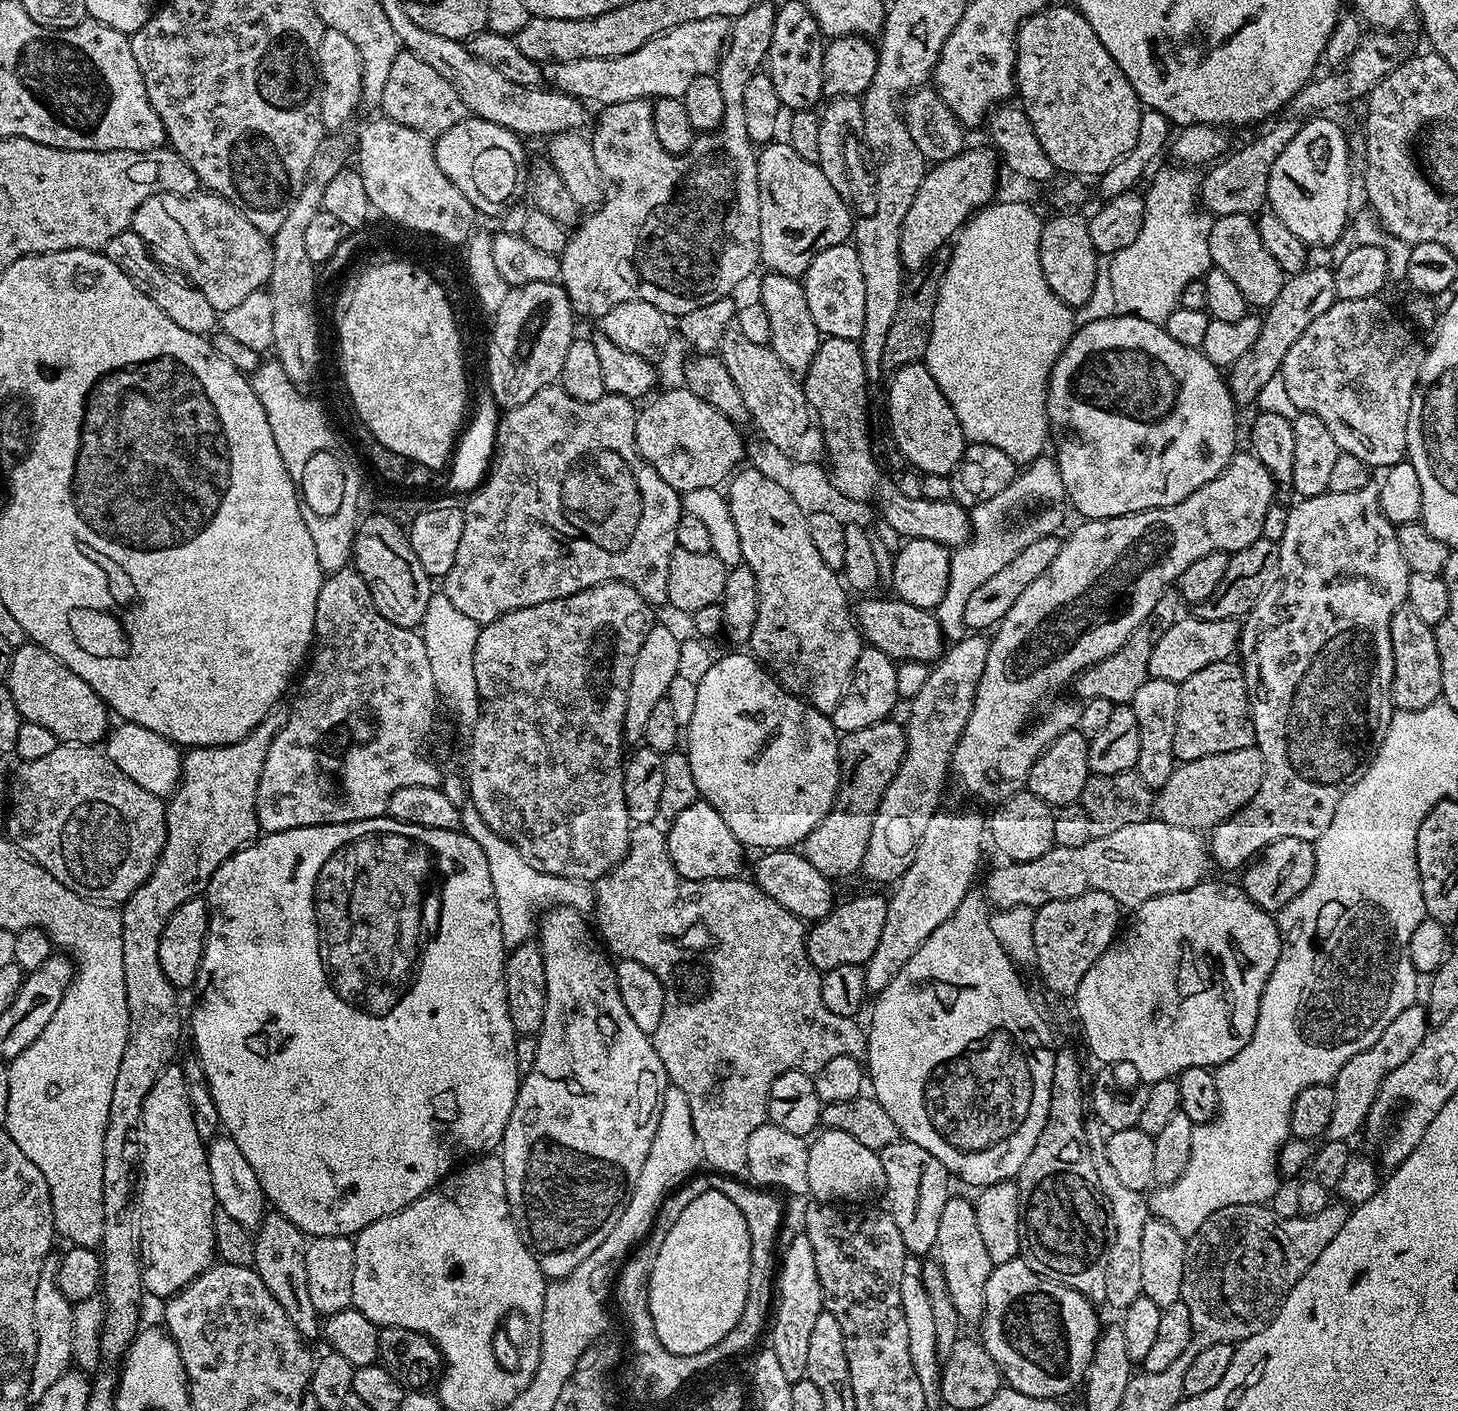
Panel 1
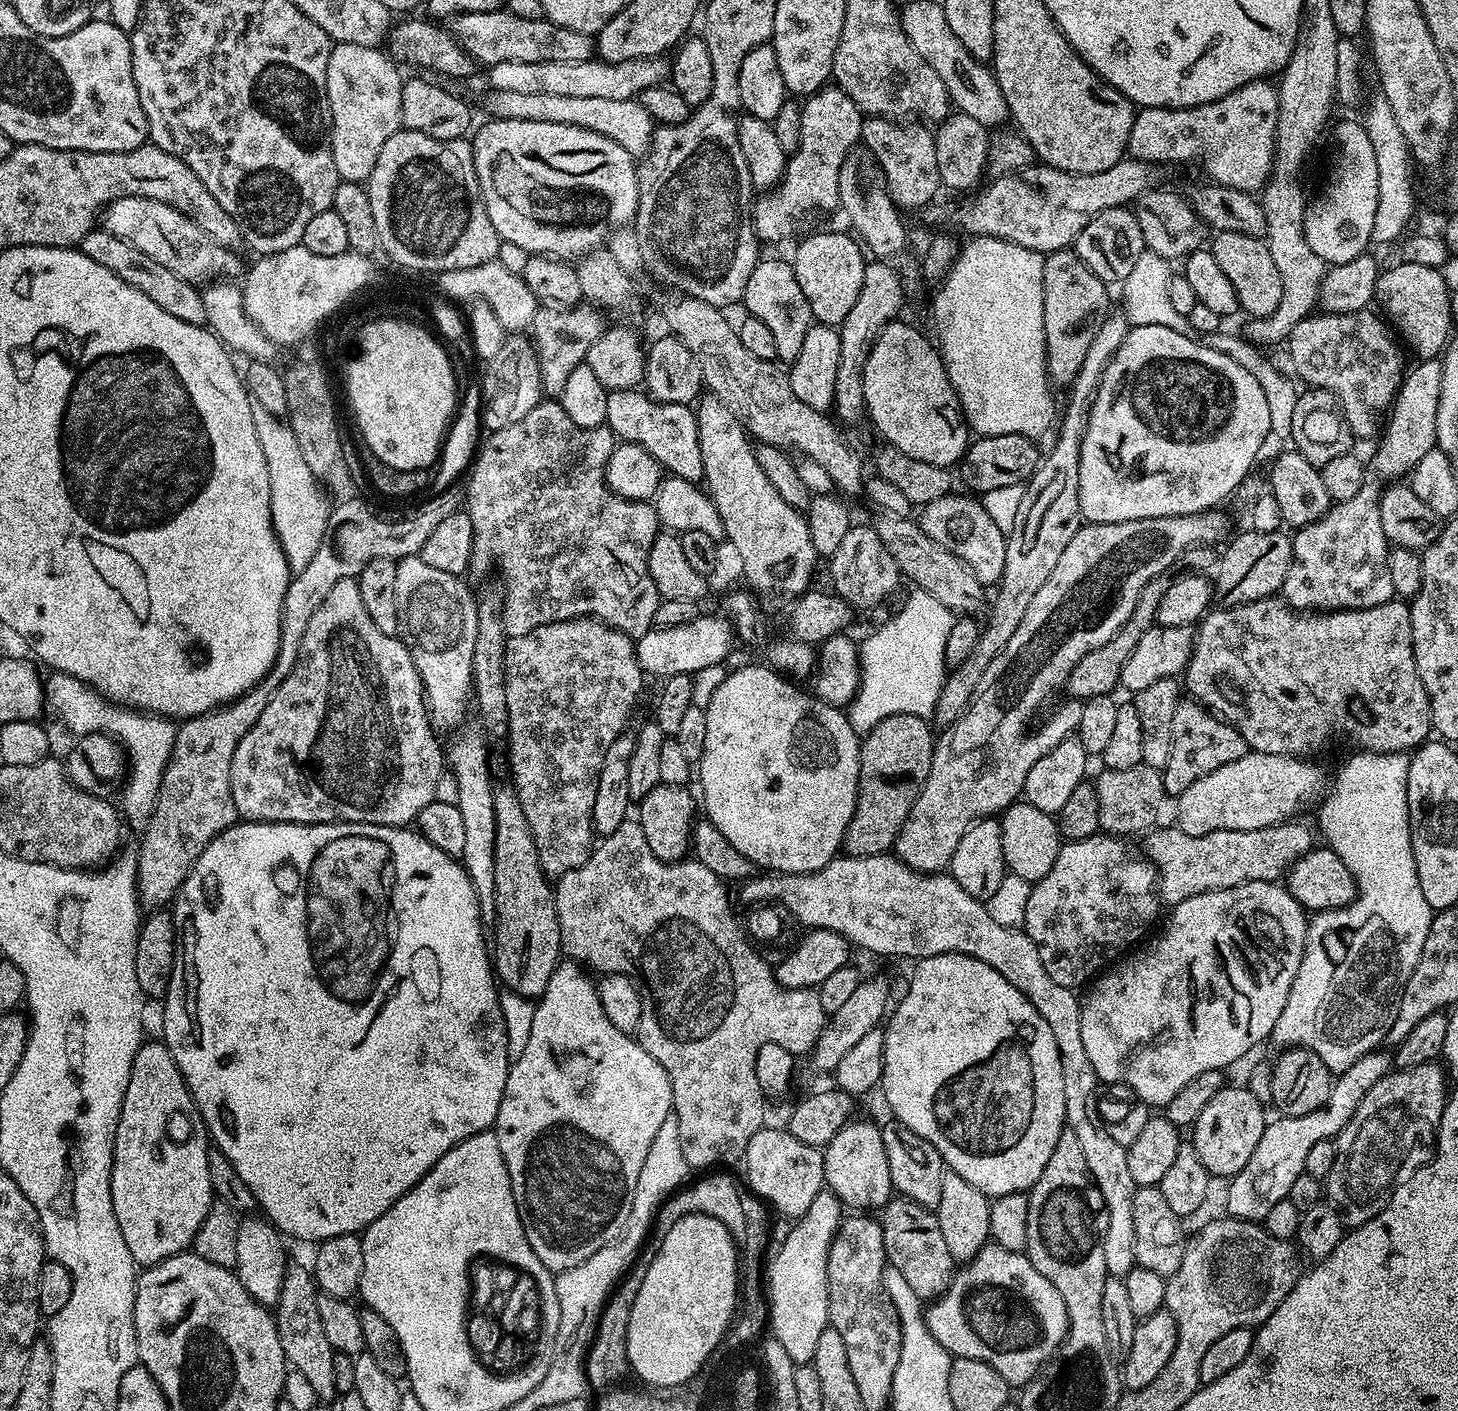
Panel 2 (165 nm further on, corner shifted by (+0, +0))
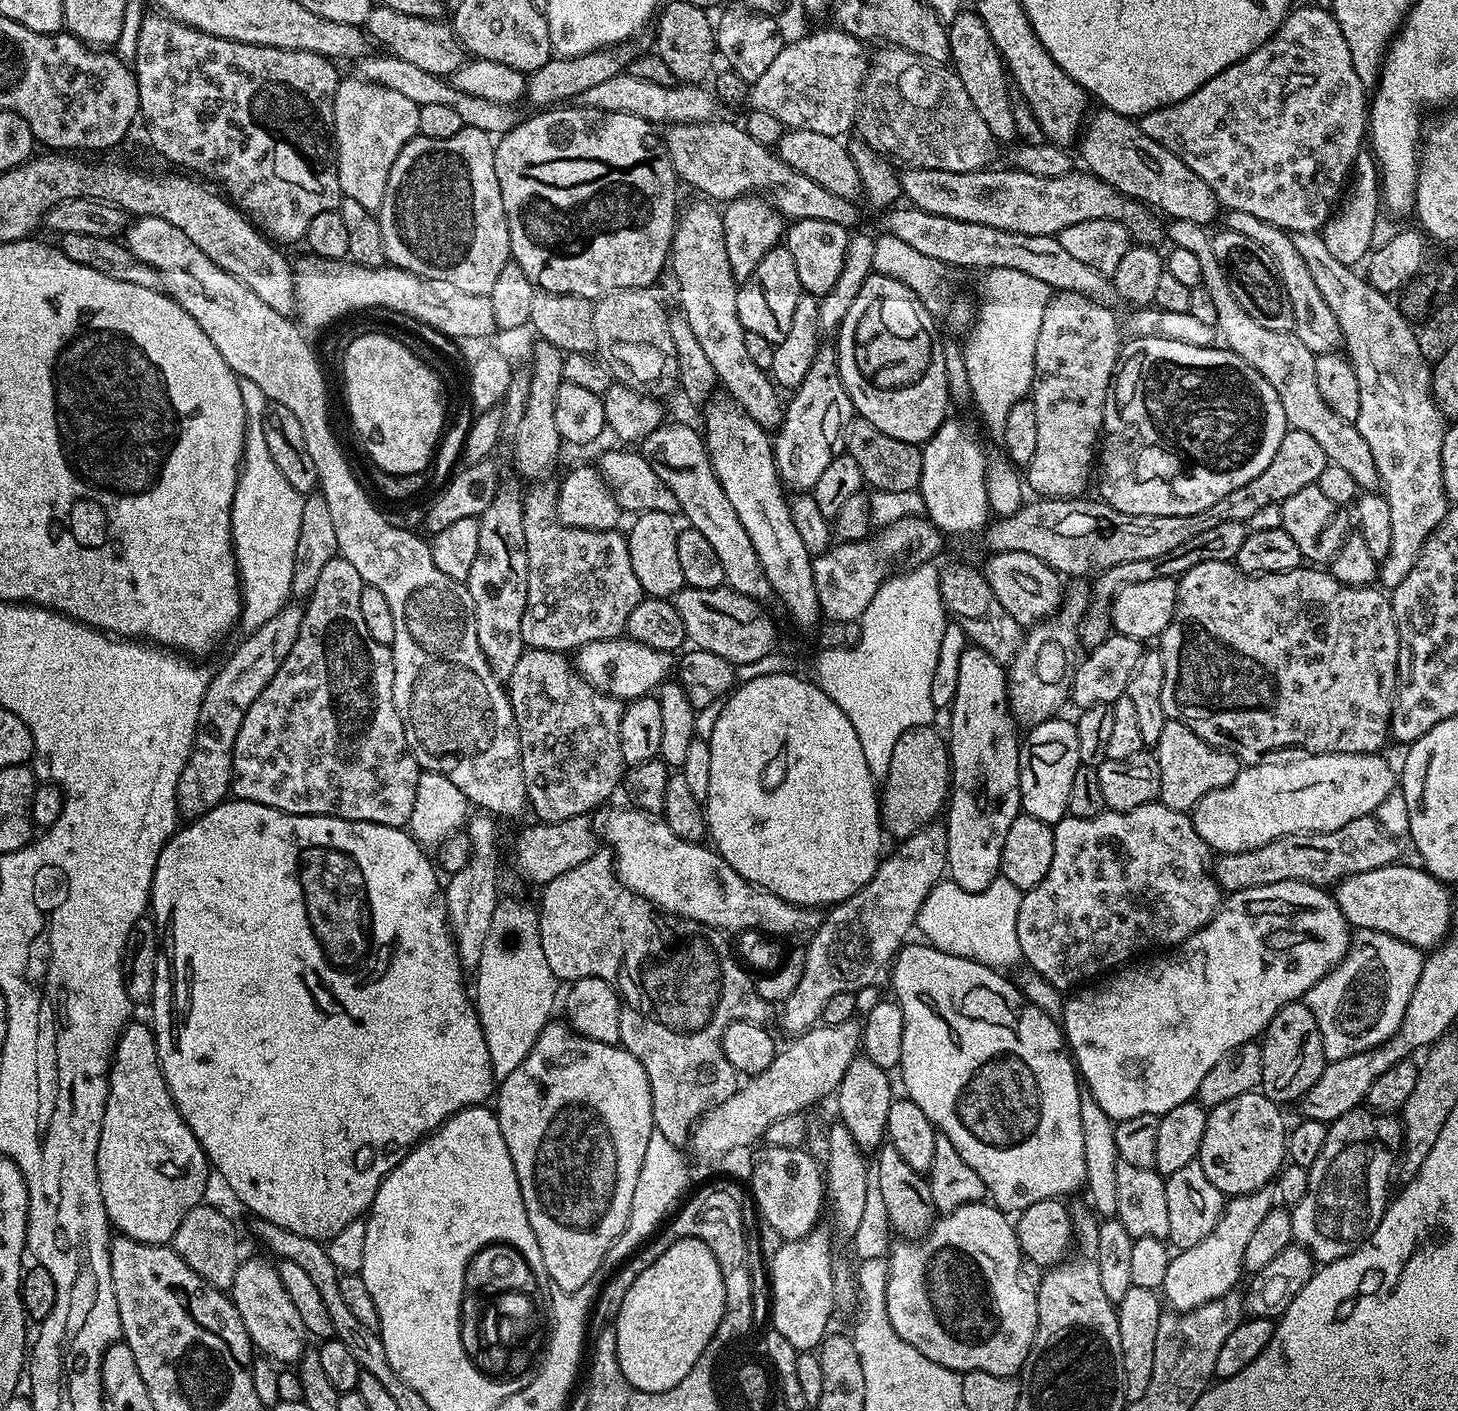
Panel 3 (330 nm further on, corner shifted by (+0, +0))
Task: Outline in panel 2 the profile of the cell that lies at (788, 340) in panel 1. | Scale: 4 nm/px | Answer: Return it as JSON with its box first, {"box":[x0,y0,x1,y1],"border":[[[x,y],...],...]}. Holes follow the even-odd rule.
{"box":[742,259,814,366],"border":[[[761,259],[746,282],[742,304],[743,307],[748,307],[747,315],[760,319],[772,332],[778,349],[776,360],[788,366],[792,365],[798,354],[802,354],[806,330],[812,327],[814,321],[810,302],[806,302],[806,294],[802,294],[802,286],[798,286],[798,278],[791,263],[787,259]]]}

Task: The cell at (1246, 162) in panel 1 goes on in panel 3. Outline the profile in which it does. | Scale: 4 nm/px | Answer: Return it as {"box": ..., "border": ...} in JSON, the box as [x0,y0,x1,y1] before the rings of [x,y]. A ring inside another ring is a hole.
{"box":[899,166,1166,247],"border":[[[1004,166],[1001,172],[951,172],[910,167],[905,167],[903,171],[899,173],[900,187],[906,200],[908,196],[907,203],[911,207],[921,208],[923,212],[946,218],[958,218],[962,222],[978,222],[982,226],[994,226],[998,230],[1010,230],[1014,234],[1056,236],[1062,230],[1066,230],[1066,226],[1074,226],[1078,222],[1112,220],[1126,226],[1129,237],[1136,244],[1157,247],[1166,236],[1163,223],[1160,224],[1154,216],[1156,214],[1148,209],[1147,205],[1120,192],[1114,192],[1108,183],[1087,170],[1071,170],[1060,177],[1038,177],[1037,174],[1019,172],[1011,166]]]}

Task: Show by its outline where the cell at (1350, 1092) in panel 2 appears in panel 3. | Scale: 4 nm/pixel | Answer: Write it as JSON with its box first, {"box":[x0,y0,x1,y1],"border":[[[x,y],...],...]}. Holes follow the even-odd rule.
{"box":[1162,1190,1274,1314],"border":[[[1268,1190],[1231,1197],[1225,1203],[1224,1212],[1218,1218],[1214,1230],[1210,1230],[1210,1234],[1206,1234],[1206,1238],[1202,1238],[1198,1246],[1177,1251],[1172,1256],[1170,1266],[1166,1266],[1162,1296],[1167,1307],[1180,1314],[1192,1312],[1198,1306],[1233,1291],[1244,1272],[1244,1255],[1248,1241],[1253,1236],[1254,1229],[1262,1223],[1262,1218],[1266,1218],[1273,1207],[1274,1196]]]}

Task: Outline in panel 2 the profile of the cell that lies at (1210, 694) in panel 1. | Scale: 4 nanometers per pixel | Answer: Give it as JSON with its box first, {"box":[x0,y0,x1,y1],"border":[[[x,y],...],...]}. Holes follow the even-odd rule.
{"box":[1162,698,1249,798],"border":[[[1191,698],[1181,699],[1178,710],[1174,710],[1174,734],[1170,746],[1170,762],[1162,769],[1164,790],[1169,797],[1175,798],[1198,778],[1218,770],[1218,766],[1226,766],[1230,762],[1238,762],[1249,752],[1246,738],[1238,734],[1234,726],[1208,711],[1203,704]]]}

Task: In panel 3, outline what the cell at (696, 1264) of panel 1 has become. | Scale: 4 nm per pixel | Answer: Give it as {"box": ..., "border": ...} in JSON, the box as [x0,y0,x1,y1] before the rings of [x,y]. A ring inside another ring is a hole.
{"box":[614,1238,726,1392],"border":[[[682,1238],[676,1240],[647,1270],[642,1270],[638,1278],[634,1278],[634,1286],[626,1290],[622,1298],[622,1310],[618,1310],[614,1321],[616,1330],[616,1353],[618,1366],[622,1366],[622,1374],[630,1386],[643,1392],[665,1392],[670,1386],[678,1386],[686,1374],[698,1362],[707,1344],[722,1322],[724,1303],[726,1302],[726,1286],[722,1282],[722,1270],[718,1266],[718,1258],[698,1238]]]}

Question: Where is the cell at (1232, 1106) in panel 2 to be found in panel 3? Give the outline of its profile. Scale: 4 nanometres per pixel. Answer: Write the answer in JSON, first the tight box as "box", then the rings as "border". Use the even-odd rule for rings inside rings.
{"box":[1198,1090,1286,1197],"border":[[[1260,1090],[1238,1094],[1238,1098],[1230,1098],[1230,1102],[1222,1102],[1209,1111],[1198,1159],[1206,1178],[1225,1197],[1259,1192],[1273,1183],[1286,1160],[1286,1124],[1284,1128],[1280,1112],[1281,1105]]]}

